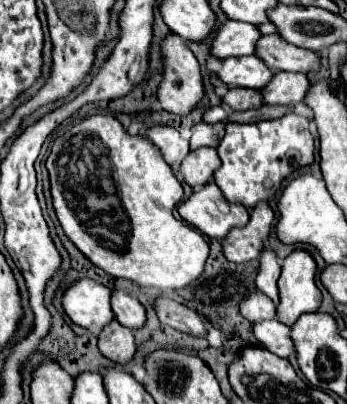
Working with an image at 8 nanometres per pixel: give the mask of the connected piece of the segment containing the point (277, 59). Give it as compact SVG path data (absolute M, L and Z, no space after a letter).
M262 36L256 44L256 56L260 56L272 72L288 70L288 72L318 72L322 68L322 58L318 52L298 48L288 44L282 36Z

